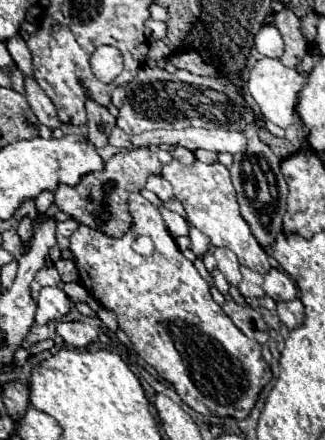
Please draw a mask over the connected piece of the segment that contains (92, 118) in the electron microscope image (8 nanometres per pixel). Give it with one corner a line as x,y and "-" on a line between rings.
87,97
85,101
85,113
87,113
87,127
89,127
89,141
101,149
109,143
109,133
115,127
115,117
107,111
107,107
95,103

